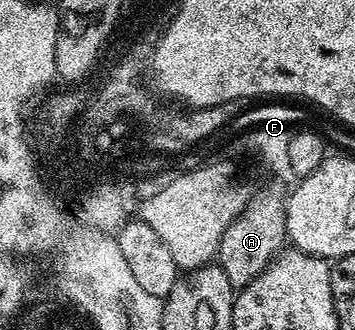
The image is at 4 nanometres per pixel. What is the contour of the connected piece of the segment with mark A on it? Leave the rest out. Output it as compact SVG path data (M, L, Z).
M264 192L251 201L238 219L226 230L220 243L218 266L230 278L233 289L243 290L268 269L286 244L285 197L276 192Z

